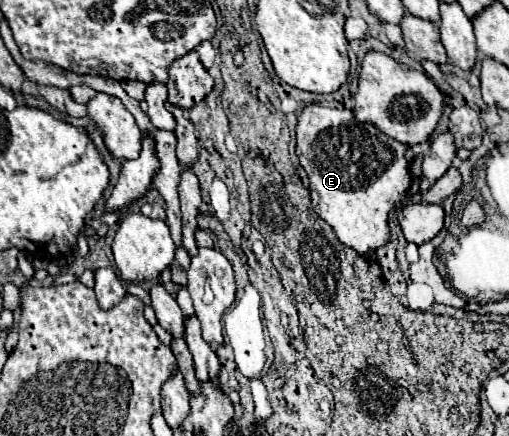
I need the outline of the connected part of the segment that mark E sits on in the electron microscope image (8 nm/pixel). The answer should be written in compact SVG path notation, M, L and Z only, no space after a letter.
M311 104L303 108L299 114L297 122L297 158L303 170L309 176L309 192L311 200L315 206L315 212L321 220L325 220L337 234L337 238L353 248L357 254L365 256L371 250L377 250L379 246L385 246L389 242L389 226L387 226L387 214L399 202L409 184L411 184L411 174L409 174L409 162L405 160L407 146L401 142L395 142L393 138L387 138L381 130L377 130L371 124L357 122L353 112L343 108L325 108L319 104Z

